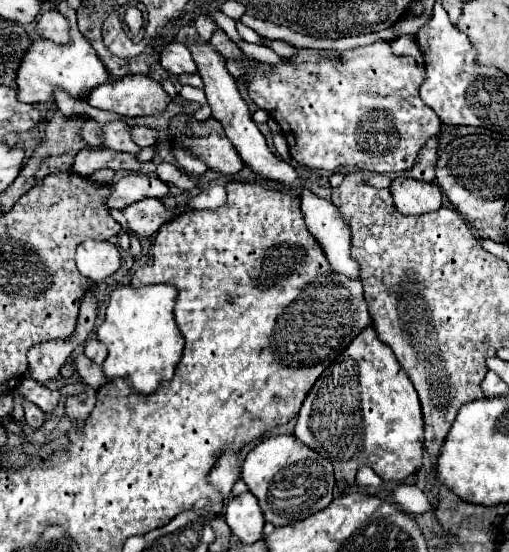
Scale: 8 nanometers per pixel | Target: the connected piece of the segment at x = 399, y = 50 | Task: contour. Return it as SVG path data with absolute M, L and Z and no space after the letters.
M403 35L403 37L395 39L395 41L391 41L391 49L393 49L393 53L395 53L397 57L409 55L409 57L413 57L417 63L423 63L423 57L421 57L421 53L419 53L419 47L415 45L413 35Z

